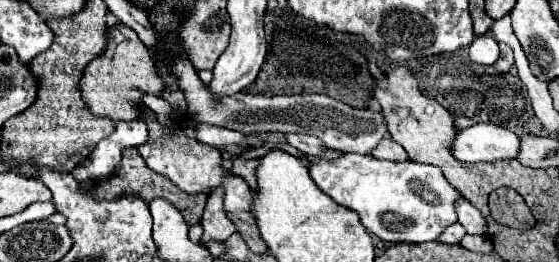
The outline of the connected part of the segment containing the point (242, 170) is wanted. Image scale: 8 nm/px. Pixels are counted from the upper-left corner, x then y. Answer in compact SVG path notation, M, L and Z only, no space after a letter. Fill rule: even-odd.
M233 158L233 176L241 176L249 186L251 190L257 190L257 178L255 178L255 168L259 164L259 158L253 158L253 160L241 160L241 158Z

